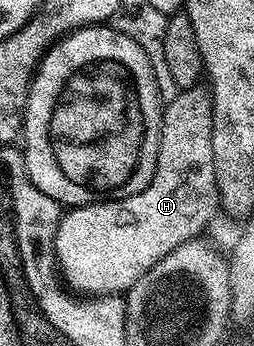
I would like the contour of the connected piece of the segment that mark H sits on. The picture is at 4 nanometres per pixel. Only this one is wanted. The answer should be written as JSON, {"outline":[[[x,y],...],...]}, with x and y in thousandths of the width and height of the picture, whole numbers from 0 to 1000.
{"outline":[[[780,246],[701,260],[689,292],[646,301],[634,327],[634,393],[618,434],[618,474],[591,529],[547,558],[496,575],[421,575],[406,587],[346,587],[323,598],[276,598],[244,618],[224,653],[209,711],[217,757],[236,803],[276,844],[323,841],[335,858],[461,858],[606,772],[657,731],[705,708],[780,688],[791,665],[862,610],[862,555],[846,454],[831,396],[839,393],[839,280],[803,249]]]}

